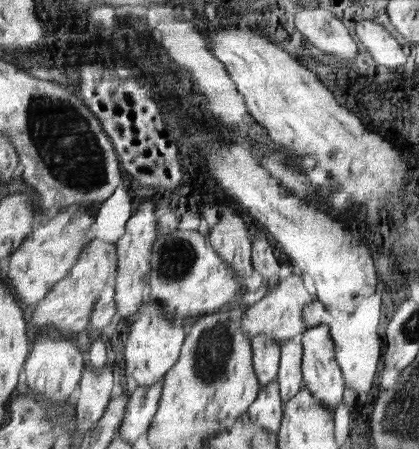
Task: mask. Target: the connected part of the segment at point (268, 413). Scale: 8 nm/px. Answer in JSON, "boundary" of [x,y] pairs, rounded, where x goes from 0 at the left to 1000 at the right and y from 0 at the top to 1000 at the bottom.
{"boundary":[[[656,842],[621,869],[616,886],[599,900],[592,918],[635,958],[663,964],[673,949],[678,900],[663,842]]]}

